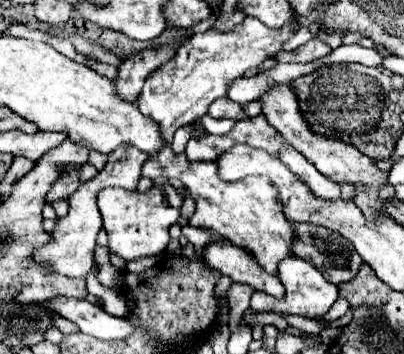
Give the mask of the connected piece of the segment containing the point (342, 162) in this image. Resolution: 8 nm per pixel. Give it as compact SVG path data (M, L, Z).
M280 85L280 89L272 89L272 91L274 93L266 93L264 97L260 97L264 117L292 147L296 147L308 161L312 161L312 165L322 175L326 175L330 181L336 181L336 183L352 183L352 185L364 185L364 187L382 187L382 185L386 185L388 173L380 171L370 157L362 155L352 145L320 137L320 135L316 135L308 129L308 125L304 123L304 117L300 115L296 95L290 91L288 85Z

